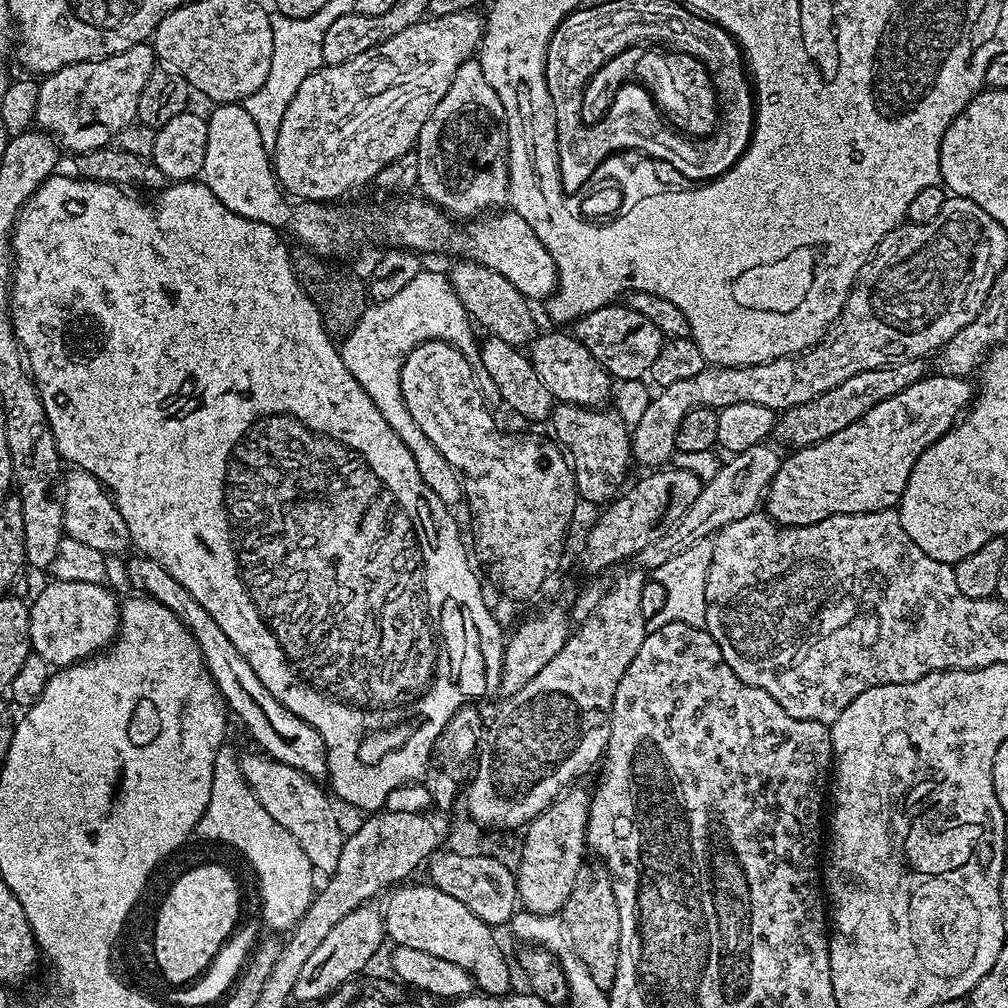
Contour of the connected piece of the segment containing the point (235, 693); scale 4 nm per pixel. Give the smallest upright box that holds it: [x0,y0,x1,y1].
[126,554,328,779]

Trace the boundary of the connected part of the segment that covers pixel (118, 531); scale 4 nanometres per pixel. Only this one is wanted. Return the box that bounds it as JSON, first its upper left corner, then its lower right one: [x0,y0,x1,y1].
[62,470,132,556]

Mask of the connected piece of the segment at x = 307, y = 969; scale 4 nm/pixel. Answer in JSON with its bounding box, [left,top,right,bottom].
[292,902,385,1002]

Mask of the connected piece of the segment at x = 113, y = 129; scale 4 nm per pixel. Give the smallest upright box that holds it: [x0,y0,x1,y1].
[36,42,157,154]

